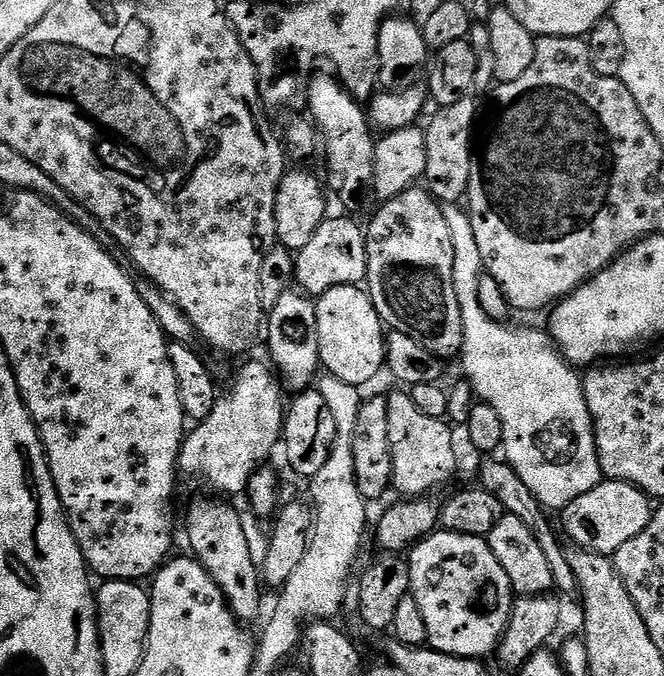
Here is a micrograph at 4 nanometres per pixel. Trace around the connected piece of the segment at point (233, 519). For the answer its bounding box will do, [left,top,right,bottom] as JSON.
[184,498,261,622]

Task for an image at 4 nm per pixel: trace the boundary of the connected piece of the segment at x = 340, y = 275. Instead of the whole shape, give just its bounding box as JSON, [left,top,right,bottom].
[295,214,368,298]

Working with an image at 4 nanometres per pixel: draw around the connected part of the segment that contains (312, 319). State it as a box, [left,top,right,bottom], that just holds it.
[266,290,322,390]

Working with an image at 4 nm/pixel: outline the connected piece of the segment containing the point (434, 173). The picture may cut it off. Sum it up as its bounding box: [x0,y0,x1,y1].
[424,96,478,206]

